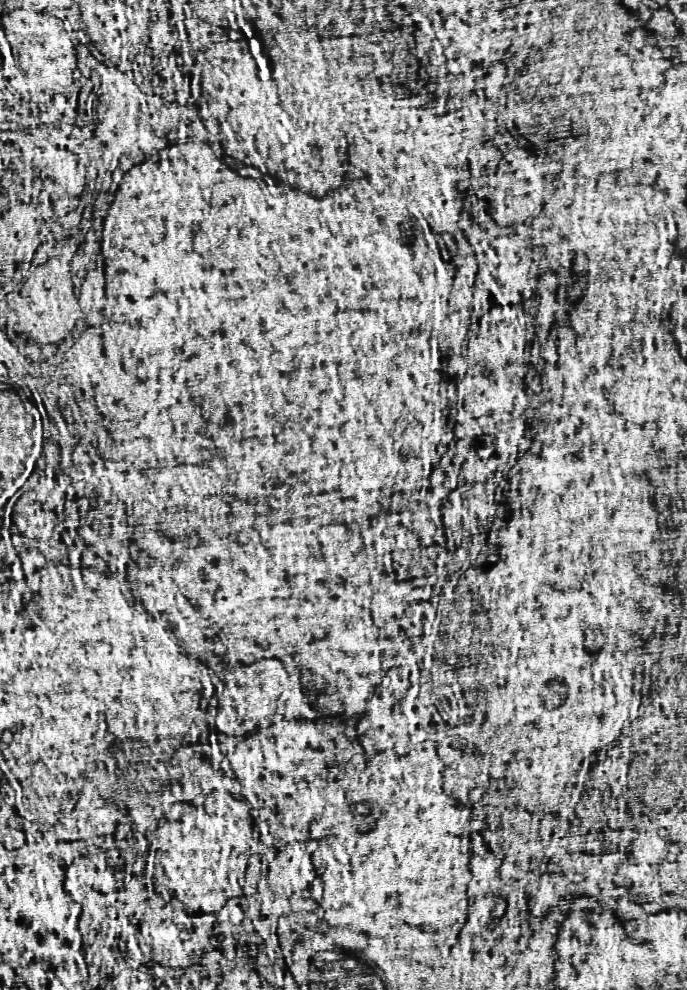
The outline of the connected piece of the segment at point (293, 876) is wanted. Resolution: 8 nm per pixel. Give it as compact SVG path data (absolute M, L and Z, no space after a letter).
M293 842L279 850L267 872L267 886L273 894L287 896L311 888L317 878L309 842Z

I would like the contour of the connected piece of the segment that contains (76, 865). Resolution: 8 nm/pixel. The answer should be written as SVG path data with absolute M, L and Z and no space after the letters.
M77 854L73 858L73 862L65 868L65 890L67 894L81 902L85 898L85 894L91 890L91 882L95 876L95 866L89 858Z

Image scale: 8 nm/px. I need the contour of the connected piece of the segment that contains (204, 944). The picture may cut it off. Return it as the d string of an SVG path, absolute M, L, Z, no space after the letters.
M173 902L161 912L155 912L151 906L145 906L145 910L137 916L137 926L139 926L137 940L143 960L155 960L163 966L183 970L187 966L201 964L203 954L213 946L213 932L219 928L219 920L215 914L209 912L189 914L181 908L179 902Z

